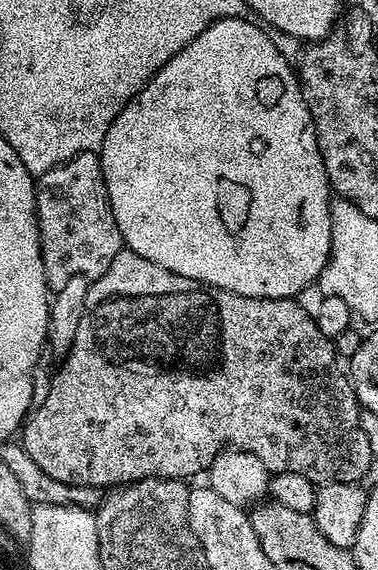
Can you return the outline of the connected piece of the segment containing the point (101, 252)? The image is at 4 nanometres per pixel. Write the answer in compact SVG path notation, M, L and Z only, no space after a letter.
M94 151L59 163L39 176L36 185L36 224L40 230L40 252L44 276L53 292L62 289L70 277L97 279L110 269L110 261L125 250L124 238L114 221L100 156Z

